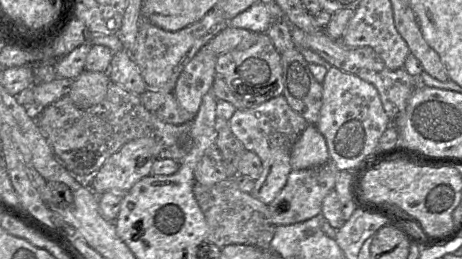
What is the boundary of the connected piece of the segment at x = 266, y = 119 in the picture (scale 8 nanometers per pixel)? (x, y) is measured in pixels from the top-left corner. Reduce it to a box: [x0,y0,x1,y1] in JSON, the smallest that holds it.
[229,94,308,205]

